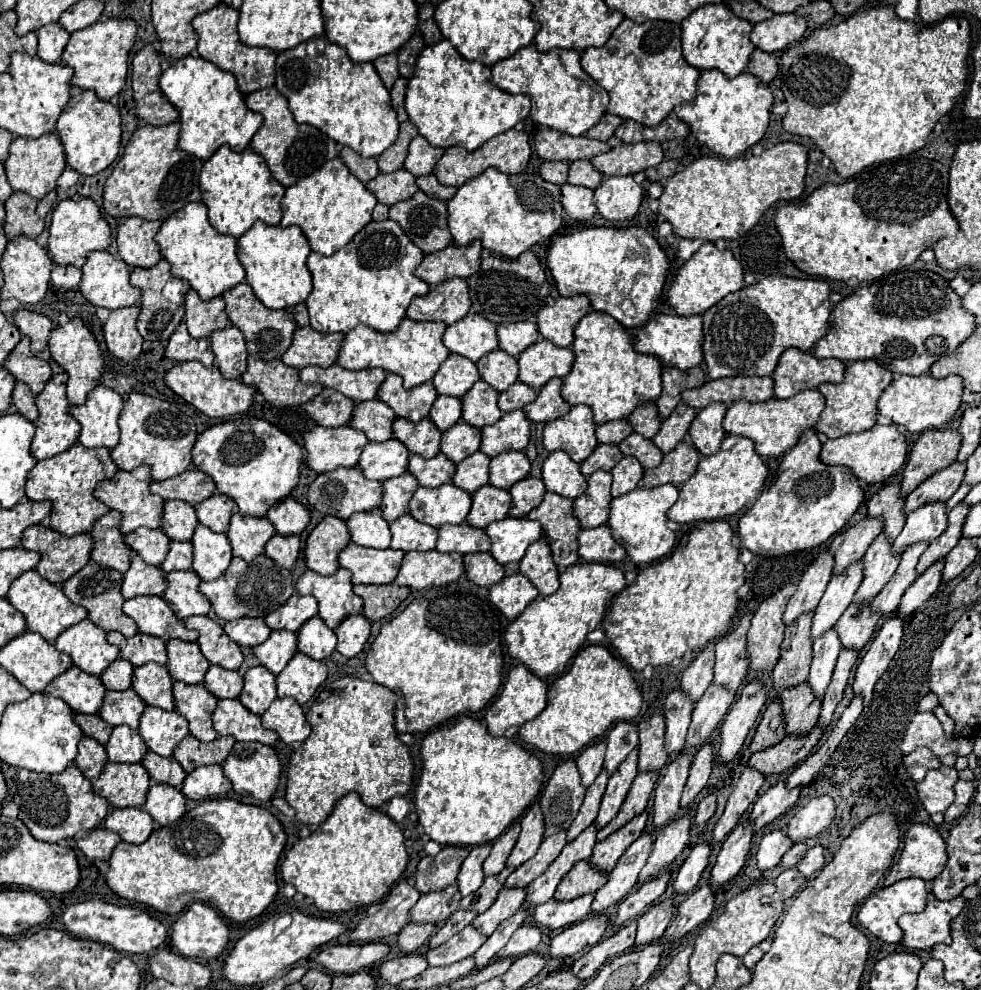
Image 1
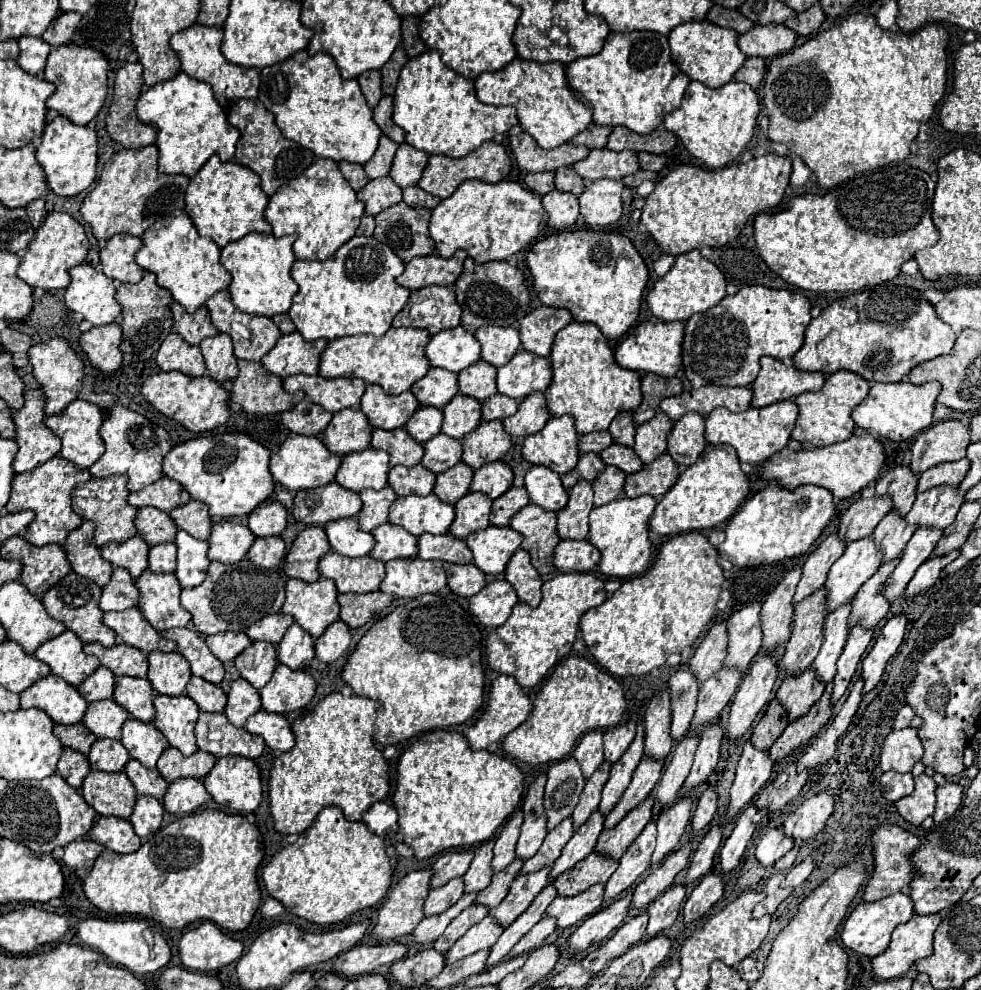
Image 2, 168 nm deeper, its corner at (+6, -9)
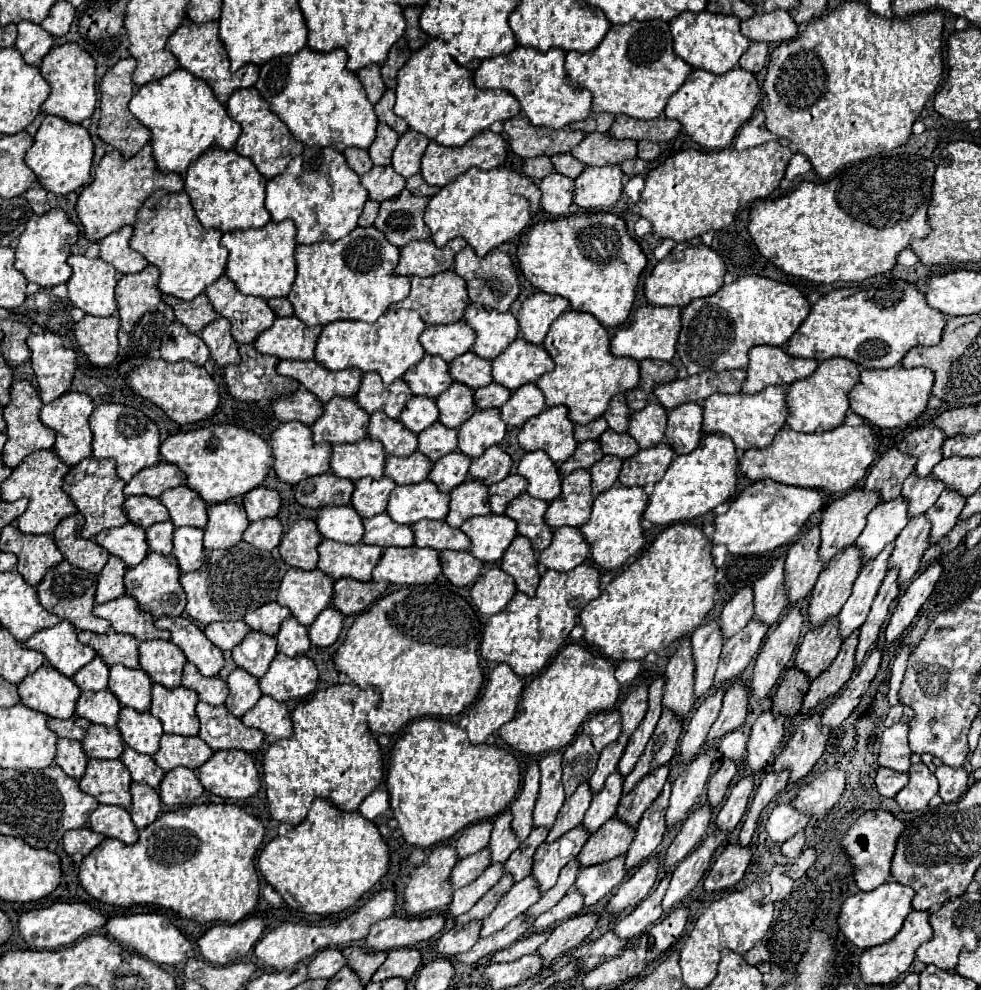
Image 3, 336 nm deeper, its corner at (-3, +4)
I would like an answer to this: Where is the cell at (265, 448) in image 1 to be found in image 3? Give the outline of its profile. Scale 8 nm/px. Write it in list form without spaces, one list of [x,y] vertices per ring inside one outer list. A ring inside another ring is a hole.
[[[212,424],[172,434],[160,444],[160,456],[186,474],[186,486],[198,492],[206,504],[226,502],[250,492],[268,476],[274,460],[270,446],[258,434],[230,424]]]

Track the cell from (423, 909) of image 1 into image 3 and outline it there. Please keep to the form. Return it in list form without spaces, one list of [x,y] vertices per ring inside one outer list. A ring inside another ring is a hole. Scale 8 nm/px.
[[[488,848],[458,860],[458,864],[452,870],[452,886],[462,888],[462,886],[472,884],[484,872],[486,866],[490,866],[490,850]]]

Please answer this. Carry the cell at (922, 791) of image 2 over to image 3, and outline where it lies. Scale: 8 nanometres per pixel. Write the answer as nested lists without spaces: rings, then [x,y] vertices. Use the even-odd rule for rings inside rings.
[[[912,764],[908,770],[908,784],[896,794],[896,802],[904,812],[914,812],[914,810],[924,810],[930,802],[932,796],[938,794],[938,780],[936,776],[928,770],[928,766]]]

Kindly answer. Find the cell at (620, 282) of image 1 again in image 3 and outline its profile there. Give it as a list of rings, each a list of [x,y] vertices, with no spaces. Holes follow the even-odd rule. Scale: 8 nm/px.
[[[610,212],[564,216],[564,218],[546,220],[530,226],[528,232],[520,236],[516,260],[518,260],[518,270],[534,288],[546,294],[558,294],[566,298],[572,310],[588,312],[596,316],[596,320],[600,320],[604,328],[616,328],[628,318],[630,308],[634,304],[640,274],[646,268],[646,256],[640,250],[638,242],[628,236],[624,220]]]

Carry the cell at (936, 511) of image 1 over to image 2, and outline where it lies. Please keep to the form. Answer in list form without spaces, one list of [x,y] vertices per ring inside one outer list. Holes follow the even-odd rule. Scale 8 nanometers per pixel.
[[[957,487],[929,489],[917,495],[913,509],[905,515],[905,523],[915,527],[945,529],[955,521],[955,515],[961,505],[963,493],[957,493]]]

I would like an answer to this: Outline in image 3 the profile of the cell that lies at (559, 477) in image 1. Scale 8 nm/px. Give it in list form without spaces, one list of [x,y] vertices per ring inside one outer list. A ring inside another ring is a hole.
[[[542,450],[526,452],[522,456],[522,460],[518,462],[516,472],[526,478],[526,482],[528,482],[526,492],[532,498],[552,502],[556,496],[560,496],[558,468],[546,452],[542,452]]]

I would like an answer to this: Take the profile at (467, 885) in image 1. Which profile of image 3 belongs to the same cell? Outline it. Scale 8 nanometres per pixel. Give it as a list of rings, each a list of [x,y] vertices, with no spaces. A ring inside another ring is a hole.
[[[504,810],[500,816],[494,820],[494,830],[490,838],[490,852],[492,852],[492,862],[506,862],[510,854],[520,846],[516,834],[512,832],[512,814]]]

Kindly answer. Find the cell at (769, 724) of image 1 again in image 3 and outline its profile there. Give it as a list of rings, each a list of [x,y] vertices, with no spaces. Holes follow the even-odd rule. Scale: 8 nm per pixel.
[[[790,668],[786,672],[786,676],[782,678],[776,694],[774,694],[774,714],[782,714],[782,716],[796,716],[802,708],[802,700],[806,696],[810,688],[810,678],[798,670],[798,668]]]

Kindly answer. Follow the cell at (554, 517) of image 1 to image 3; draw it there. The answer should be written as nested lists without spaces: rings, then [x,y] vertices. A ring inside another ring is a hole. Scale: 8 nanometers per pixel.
[[[524,492],[518,498],[514,498],[506,506],[506,512],[504,512],[508,518],[512,518],[516,522],[518,534],[522,534],[530,540],[536,554],[540,554],[546,548],[546,544],[550,544],[550,540],[552,540],[552,528],[544,522],[546,508],[548,508],[548,502],[530,498]]]

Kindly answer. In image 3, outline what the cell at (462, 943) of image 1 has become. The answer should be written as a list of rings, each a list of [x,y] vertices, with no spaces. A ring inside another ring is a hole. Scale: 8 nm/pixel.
[[[526,876],[524,880],[516,882],[510,888],[510,892],[502,896],[502,900],[494,908],[494,912],[484,920],[480,936],[490,936],[490,934],[502,930],[510,920],[524,914],[532,904],[536,904],[540,900],[540,896],[542,894],[540,894],[540,888],[538,888],[538,882],[534,876]]]

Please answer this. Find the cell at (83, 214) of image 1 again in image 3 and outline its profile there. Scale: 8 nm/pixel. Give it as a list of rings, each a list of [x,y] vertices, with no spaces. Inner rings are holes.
[[[54,208],[42,216],[32,216],[18,240],[18,246],[14,248],[16,252],[14,268],[20,270],[28,282],[36,282],[42,288],[52,288],[60,282],[68,282],[72,268],[66,264],[66,260],[76,240],[78,228],[66,218],[66,212],[62,208]]]

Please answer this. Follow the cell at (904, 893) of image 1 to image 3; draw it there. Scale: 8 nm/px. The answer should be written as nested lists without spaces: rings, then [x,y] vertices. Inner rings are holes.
[[[886,882],[872,892],[856,892],[842,902],[836,924],[838,924],[840,932],[846,936],[846,940],[850,940],[854,946],[858,946],[862,950],[880,946],[900,932],[904,918],[912,910],[910,908],[912,898],[914,898],[914,890],[906,888],[898,882]]]

